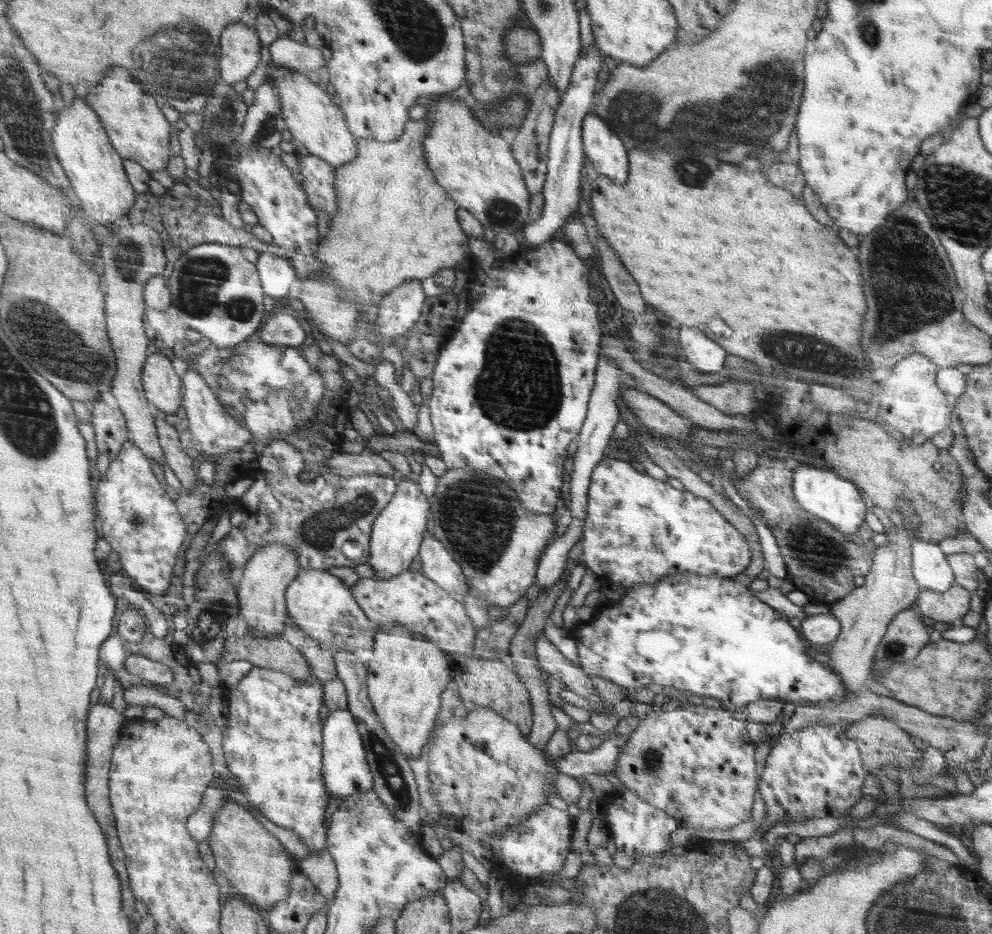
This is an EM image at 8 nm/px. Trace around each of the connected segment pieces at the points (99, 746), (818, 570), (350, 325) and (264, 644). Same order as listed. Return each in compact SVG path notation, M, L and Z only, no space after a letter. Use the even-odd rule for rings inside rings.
M99 702L92 707L90 714L88 714L88 762L85 768L85 799L88 808L96 817L100 829L104 831L106 837L106 845L108 845L108 857L110 857L110 865L118 873L120 879L120 893L122 893L122 910L126 912L127 916L135 916L134 904L137 900L134 899L132 891L128 882L128 873L126 873L126 863L124 863L124 850L120 847L120 840L118 839L118 830L114 815L111 809L109 799L109 772L111 767L111 756L118 742L118 732L120 728L126 726L126 718L118 712L114 712L114 708L110 708L110 704L100 704Z
M760 461L747 477L733 474L732 480L740 497L761 512L763 522L776 538L785 562L786 578L811 601L819 600L831 606L855 589L856 576L865 577L871 572L875 550L878 548L872 541L875 532L864 523L863 528L855 533L844 534L804 510L795 500L792 472L788 468L782 468L778 462L764 464Z
M419 119L416 121L408 122L407 129L404 136L400 136L390 142L380 142L370 139L357 139L359 146L358 157L354 161L347 162L346 165L336 168L337 178L336 187L338 187L338 199L339 212L335 214L335 217L329 222L328 232L326 237L323 238L323 242L320 245L319 252L315 254L316 257L322 259L326 263L326 268L321 270L315 277L306 277L301 279L300 295L298 299L304 305L308 316L312 318L312 322L316 324L316 328L322 333L322 336L327 340L336 340L336 342L342 342L343 345L353 342L357 338L355 332L355 326L360 321L360 314L363 308L369 308L370 306L378 306L381 303L382 297L385 294L391 293L392 290L398 288L401 284L408 280L418 279L424 280L435 276L436 270L442 270L442 268L454 268L455 266L463 266L464 270L468 270L472 266L472 254L470 249L470 241L462 230L456 209L459 207L444 187L441 187L435 178L432 170L429 170L426 162L425 142L427 138L427 130L431 128L431 122L425 119ZM347 294L350 300L344 302L340 296Z
M243 637L225 640L225 648L221 660L222 663L234 662L235 660L247 660L253 666L268 670L280 670L301 682L305 678L314 677L310 672L308 661L289 642L280 637Z

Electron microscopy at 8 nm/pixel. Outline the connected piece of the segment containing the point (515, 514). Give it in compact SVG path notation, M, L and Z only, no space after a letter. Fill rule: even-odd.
M467 468L448 470L438 479L436 487L432 505L433 534L460 565L469 586L467 595L463 598L466 614L473 620L474 629L484 629L492 623L487 610L489 606L495 604L510 608L514 602L525 596L527 590L534 584L534 574L537 574L539 566L536 564L538 556L556 528L554 516L530 516L530 513L535 512L527 512L527 507L519 502L519 496L512 487L477 470Z

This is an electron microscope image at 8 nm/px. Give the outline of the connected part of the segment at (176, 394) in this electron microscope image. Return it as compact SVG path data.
M152 354L143 368L143 384L147 397L164 414L171 414L182 404L180 378L172 370L172 364L162 354Z

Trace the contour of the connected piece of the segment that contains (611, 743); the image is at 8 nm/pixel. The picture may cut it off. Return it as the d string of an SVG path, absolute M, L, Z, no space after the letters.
M617 735L605 740L590 752L573 750L570 754L556 759L562 774L576 778L594 773L610 773L617 763L620 751L627 745L629 735Z

